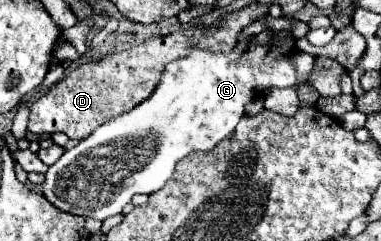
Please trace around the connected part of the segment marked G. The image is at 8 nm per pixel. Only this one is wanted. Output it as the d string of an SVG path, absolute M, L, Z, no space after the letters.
M271 32L267 42L257 42L255 34L239 40L231 52L193 50L189 56L167 64L155 92L133 110L119 114L99 126L91 136L67 150L45 174L43 196L59 210L71 212L83 218L105 220L121 214L123 206L131 202L135 194L153 194L171 178L175 164L195 150L211 150L223 138L235 132L235 126L245 116L245 104L259 98L269 88L291 88L299 82L309 82L319 66L313 66L305 80L299 80L293 58L297 56L295 36L291 32Z

